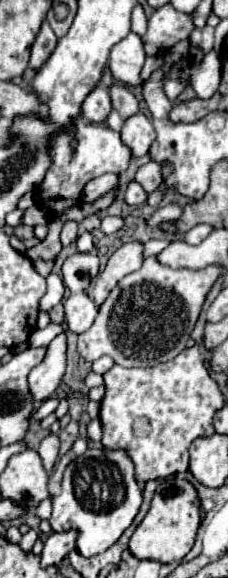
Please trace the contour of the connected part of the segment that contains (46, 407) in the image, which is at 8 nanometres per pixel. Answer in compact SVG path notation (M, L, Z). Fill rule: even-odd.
M48 398L46 402L42 402L42 404L40 404L40 408L36 410L34 418L36 418L36 420L44 420L48 414L52 414L52 412L58 408L58 402L60 402L58 398Z

